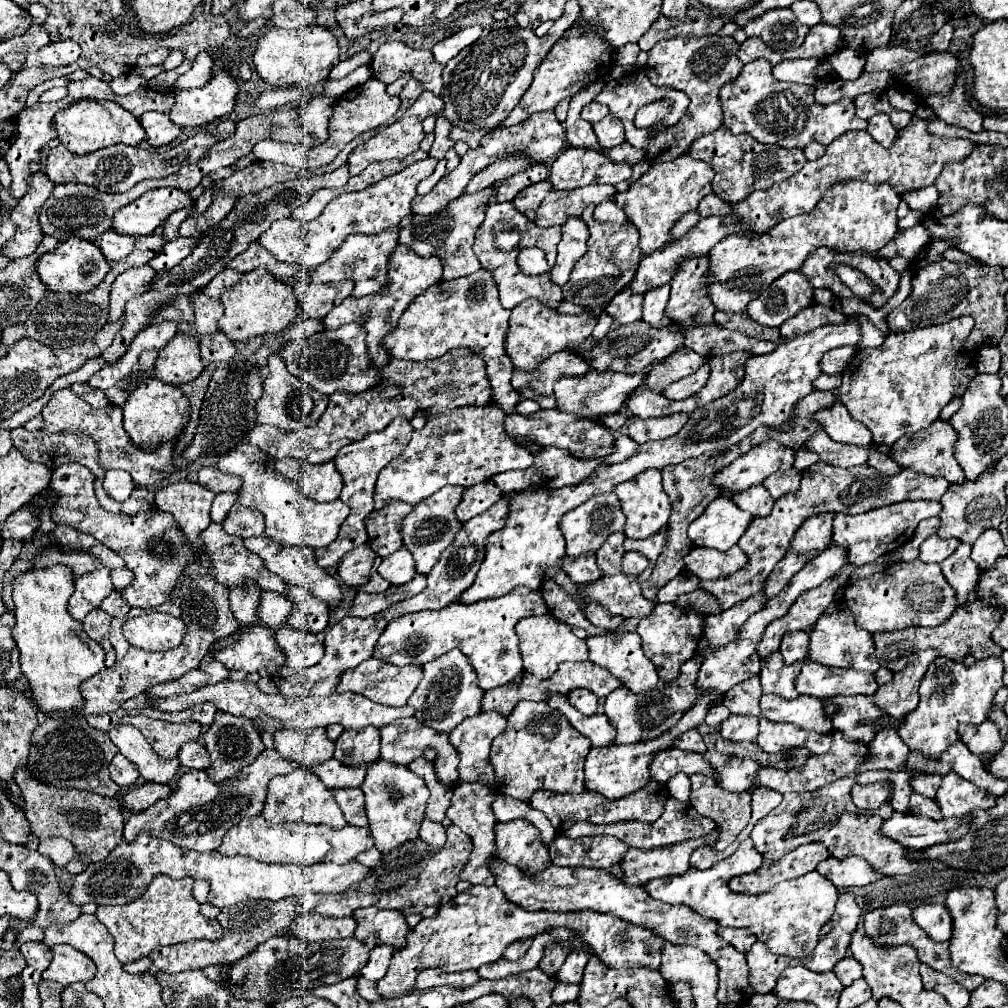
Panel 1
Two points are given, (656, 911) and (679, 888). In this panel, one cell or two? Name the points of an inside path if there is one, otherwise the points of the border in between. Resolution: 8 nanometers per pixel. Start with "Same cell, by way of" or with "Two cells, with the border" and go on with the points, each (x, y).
Two cells, with the border (644, 886), (645, 890), (651, 895), (651, 898), (666, 902), (667, 904), (685, 905), (701, 914), (701, 916), (714, 920), (720, 927)

